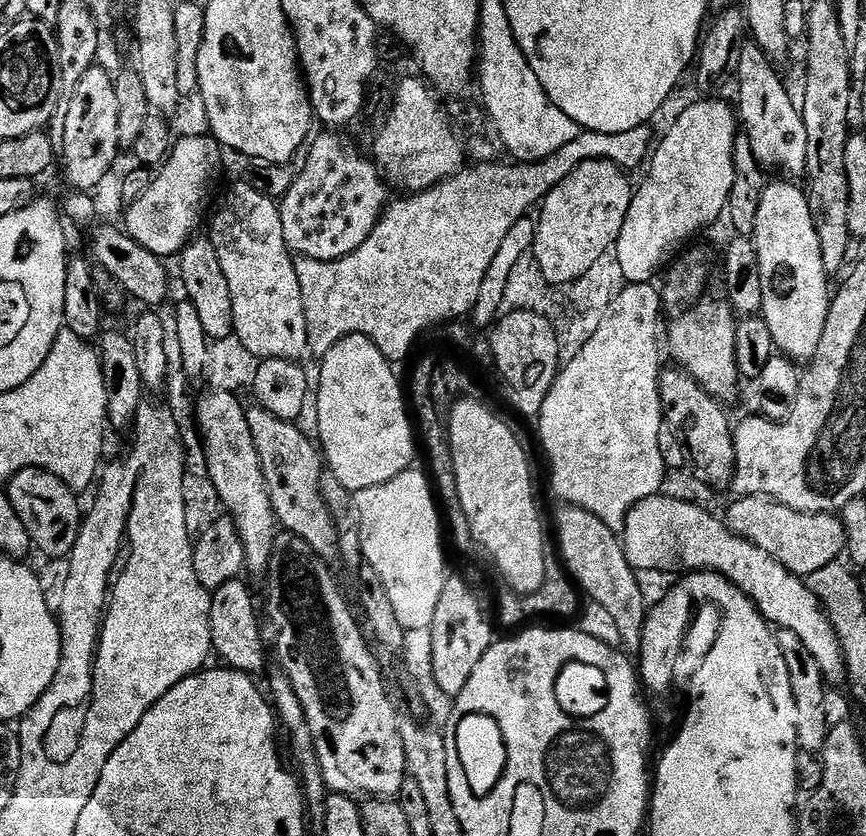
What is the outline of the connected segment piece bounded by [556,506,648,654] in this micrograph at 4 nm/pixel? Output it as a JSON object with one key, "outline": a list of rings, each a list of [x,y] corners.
{"outline":[[[566,506],[556,518],[558,528],[558,542],[562,554],[561,561],[567,573],[573,578],[577,587],[587,596],[589,601],[600,606],[611,615],[618,626],[623,649],[630,654],[637,653],[641,646],[641,634],[644,629],[645,618],[647,616],[648,602],[644,598],[644,592],[638,582],[635,569],[629,566],[628,559],[625,558],[623,545],[617,533],[606,526],[596,515],[592,515],[584,509]]]}

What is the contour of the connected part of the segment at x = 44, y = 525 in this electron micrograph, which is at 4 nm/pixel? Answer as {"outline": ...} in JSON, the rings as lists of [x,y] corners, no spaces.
{"outline":[[[23,468],[18,474],[14,474],[6,485],[6,491],[10,502],[14,506],[14,514],[22,518],[22,526],[30,534],[35,551],[40,551],[44,558],[68,558],[71,557],[74,546],[78,542],[78,534],[82,523],[82,508],[80,512],[81,497],[73,492],[66,482],[62,482],[54,474],[50,474],[44,468]]]}

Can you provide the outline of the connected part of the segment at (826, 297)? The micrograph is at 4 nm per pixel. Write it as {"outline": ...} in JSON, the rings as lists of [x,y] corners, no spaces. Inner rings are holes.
{"outline":[[[792,182],[780,183],[784,184],[769,183],[761,193],[750,239],[758,254],[758,274],[762,274],[760,312],[766,326],[770,326],[770,338],[775,351],[797,365],[804,366],[812,361],[814,354],[818,354],[818,342],[822,342],[822,330],[826,330],[828,308],[832,305],[832,296],[828,292],[830,276],[822,266],[822,248],[818,246],[818,232],[814,230],[805,189],[795,188]]]}

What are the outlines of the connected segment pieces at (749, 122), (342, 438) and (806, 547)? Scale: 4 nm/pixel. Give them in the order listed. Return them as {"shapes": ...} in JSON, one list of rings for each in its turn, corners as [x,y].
{"shapes":[[[[743,44],[734,77],[738,120],[761,168],[769,173],[781,172],[784,178],[800,178],[806,170],[806,126],[797,101],[792,101],[791,94],[784,89],[783,82],[774,71],[773,65],[757,44]]],[[[347,336],[327,349],[319,364],[320,385],[314,388],[316,428],[320,431],[318,444],[332,477],[342,482],[347,492],[355,494],[370,486],[382,486],[382,482],[390,482],[390,478],[409,471],[413,467],[412,455],[416,452],[417,441],[414,439],[414,424],[406,403],[406,392],[400,389],[400,380],[392,369],[395,368],[393,361],[385,358],[370,338]]],[[[742,496],[733,501],[728,508],[728,516],[726,515],[728,529],[735,536],[741,536],[754,546],[766,550],[766,554],[770,554],[782,566],[786,566],[788,572],[807,578],[810,574],[822,570],[822,566],[830,566],[841,559],[840,551],[844,548],[844,524],[840,521],[839,515],[826,512],[795,512],[776,503],[775,500],[767,500],[764,496]]]]}

